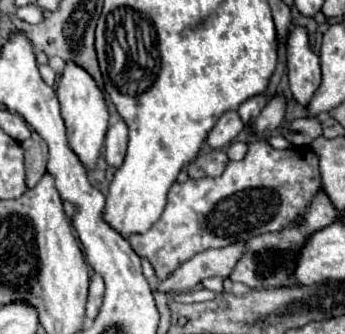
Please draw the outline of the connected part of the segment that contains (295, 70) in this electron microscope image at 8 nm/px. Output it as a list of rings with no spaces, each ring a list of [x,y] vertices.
[[[294,26],[286,40],[288,58],[288,80],[290,90],[298,104],[306,106],[308,100],[320,86],[320,58],[310,48],[308,30],[304,26]]]

